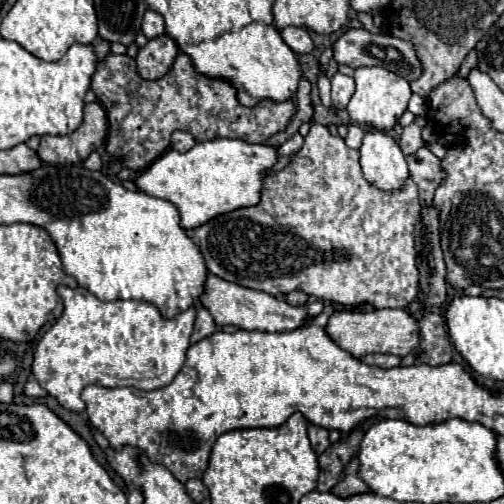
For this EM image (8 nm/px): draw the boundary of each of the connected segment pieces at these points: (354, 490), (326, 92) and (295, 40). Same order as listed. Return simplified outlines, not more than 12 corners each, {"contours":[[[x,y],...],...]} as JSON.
{"contours":[[[358,454],[344,468],[342,480],[330,490],[334,496],[372,492],[358,476]],[[318,76],[320,100],[332,110],[330,80],[328,76]],[[286,26],[284,42],[296,54],[308,54],[312,40],[306,28]]]}

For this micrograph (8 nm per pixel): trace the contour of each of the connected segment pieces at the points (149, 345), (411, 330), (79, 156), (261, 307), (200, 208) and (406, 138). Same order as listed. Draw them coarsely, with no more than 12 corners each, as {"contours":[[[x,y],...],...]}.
{"contours":[[[58,286],[32,374],[66,410],[88,384],[158,390],[194,308]],[[402,308],[336,312],[326,330],[356,358],[404,358],[420,344]],[[98,102],[68,136],[42,136],[46,164],[78,164],[106,140],[108,120]],[[208,274],[200,298],[218,326],[292,332],[312,316]],[[216,138],[134,180],[182,228],[260,200],[276,148]],[[416,116],[402,130],[402,152],[414,154],[424,146],[420,132],[427,125],[424,116]]]}

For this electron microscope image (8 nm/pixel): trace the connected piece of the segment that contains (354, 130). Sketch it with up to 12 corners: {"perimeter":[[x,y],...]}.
{"perimeter":[[346,124],[344,136],[348,148],[358,148],[364,136],[362,126]]}

